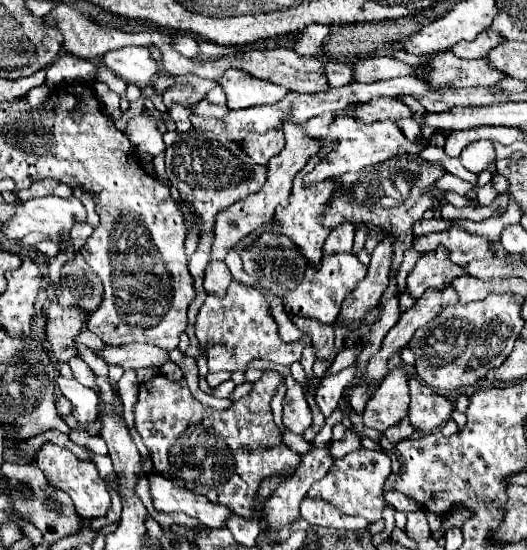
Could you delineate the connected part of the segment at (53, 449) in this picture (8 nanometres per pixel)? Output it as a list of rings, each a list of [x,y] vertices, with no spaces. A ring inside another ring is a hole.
[[[48,441],[39,450],[37,464],[47,474],[47,478],[51,478],[51,482],[55,482],[55,486],[65,490],[73,498],[75,508],[77,508],[77,512],[81,512],[83,518],[93,520],[93,518],[101,518],[101,516],[107,514],[107,510],[111,506],[111,496],[107,492],[105,480],[99,476],[99,472],[97,472],[93,462],[81,461],[68,449],[61,448]]]

